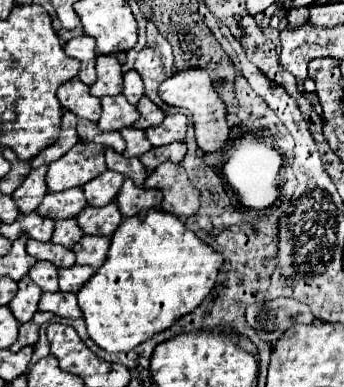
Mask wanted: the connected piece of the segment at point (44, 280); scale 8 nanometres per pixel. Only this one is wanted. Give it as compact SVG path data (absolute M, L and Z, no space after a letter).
M39 263L35 267L31 267L29 277L41 287L41 291L59 291L57 285L57 267L51 267L51 263Z

